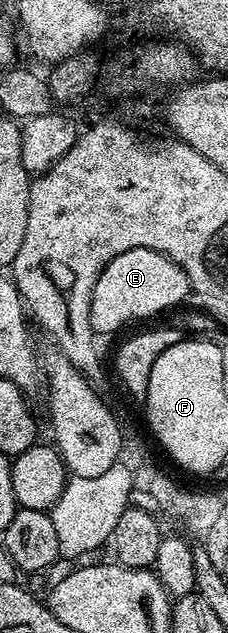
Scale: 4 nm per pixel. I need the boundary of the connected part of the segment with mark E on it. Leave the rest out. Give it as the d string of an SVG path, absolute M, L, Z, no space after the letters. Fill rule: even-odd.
M147 247L133 249L113 257L109 265L101 273L97 285L93 289L91 298L91 324L93 329L100 335L107 335L118 327L126 325L130 319L147 319L158 311L167 311L186 300L191 291L191 282L185 277L185 273L176 265L172 259L162 255L160 251L151 251Z

